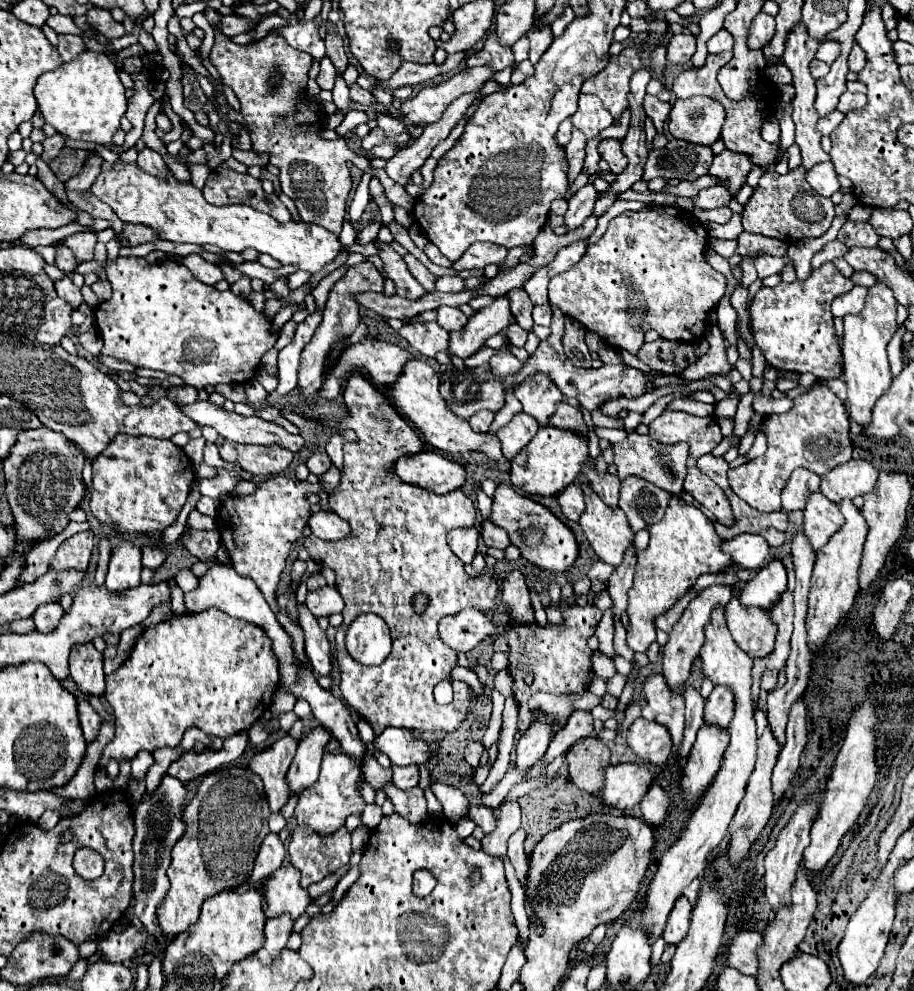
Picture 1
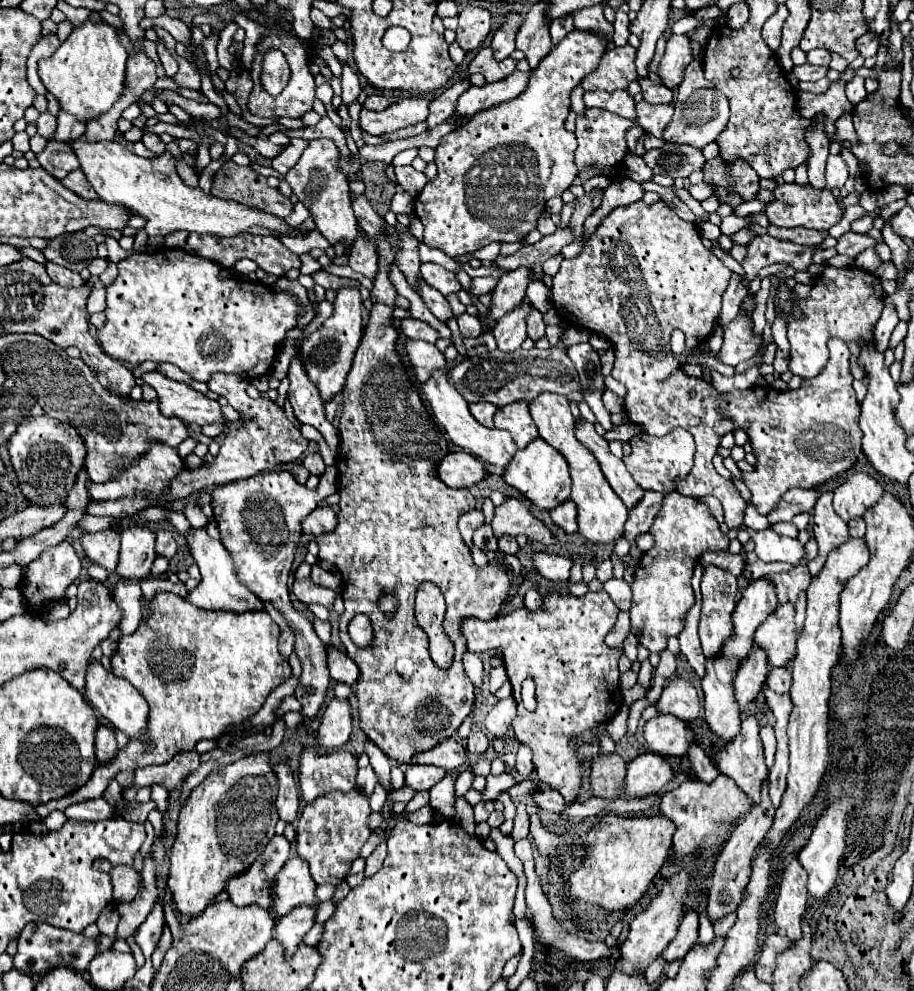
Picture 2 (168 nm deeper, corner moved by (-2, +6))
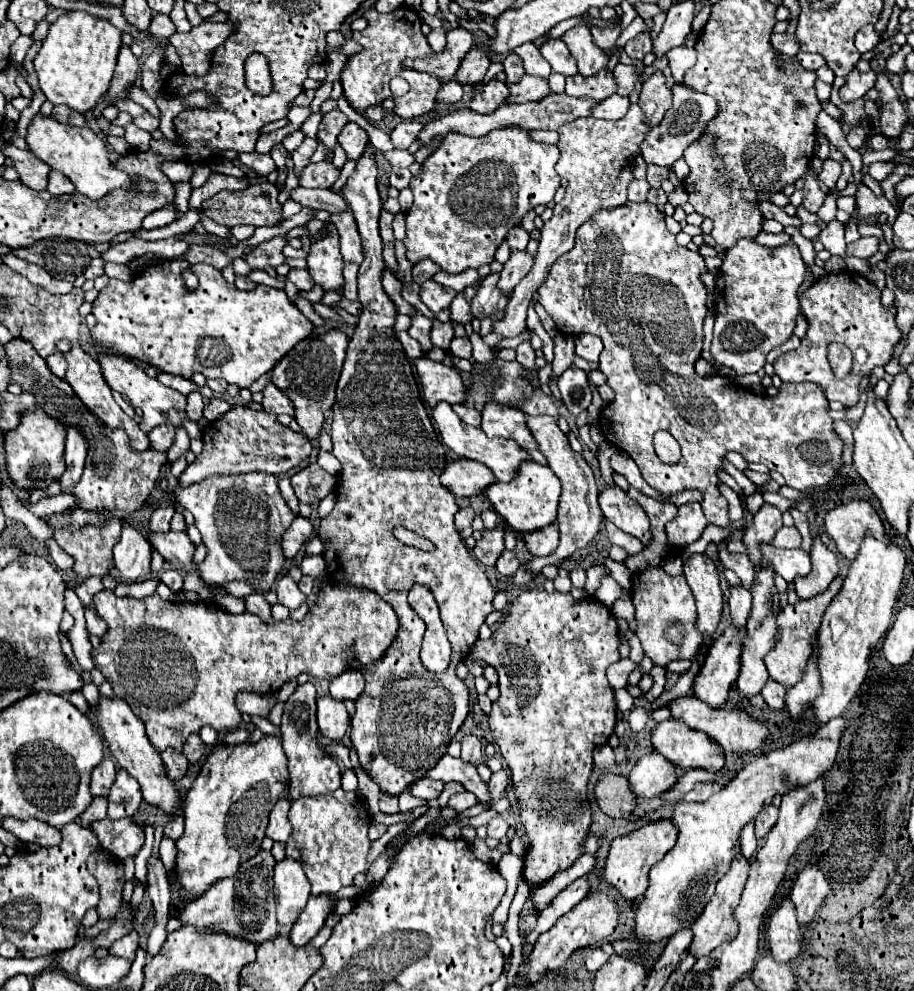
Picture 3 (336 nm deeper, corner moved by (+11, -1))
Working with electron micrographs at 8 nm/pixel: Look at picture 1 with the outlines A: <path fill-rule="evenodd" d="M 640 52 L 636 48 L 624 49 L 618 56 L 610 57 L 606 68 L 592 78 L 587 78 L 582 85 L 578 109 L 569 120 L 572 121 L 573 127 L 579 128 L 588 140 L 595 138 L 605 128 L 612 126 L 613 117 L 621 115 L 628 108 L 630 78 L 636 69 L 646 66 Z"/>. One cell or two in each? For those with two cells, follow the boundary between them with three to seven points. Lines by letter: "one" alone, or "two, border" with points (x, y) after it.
A: two, border (581, 93), (595, 95), (612, 117)

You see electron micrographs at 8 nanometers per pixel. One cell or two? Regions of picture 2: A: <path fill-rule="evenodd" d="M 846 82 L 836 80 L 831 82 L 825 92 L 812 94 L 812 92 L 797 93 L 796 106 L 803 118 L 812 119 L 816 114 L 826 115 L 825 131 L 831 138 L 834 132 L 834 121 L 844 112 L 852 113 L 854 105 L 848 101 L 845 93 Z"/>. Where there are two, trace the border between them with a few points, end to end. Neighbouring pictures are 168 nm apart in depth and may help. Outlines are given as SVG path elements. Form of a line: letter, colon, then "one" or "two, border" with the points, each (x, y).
A: one

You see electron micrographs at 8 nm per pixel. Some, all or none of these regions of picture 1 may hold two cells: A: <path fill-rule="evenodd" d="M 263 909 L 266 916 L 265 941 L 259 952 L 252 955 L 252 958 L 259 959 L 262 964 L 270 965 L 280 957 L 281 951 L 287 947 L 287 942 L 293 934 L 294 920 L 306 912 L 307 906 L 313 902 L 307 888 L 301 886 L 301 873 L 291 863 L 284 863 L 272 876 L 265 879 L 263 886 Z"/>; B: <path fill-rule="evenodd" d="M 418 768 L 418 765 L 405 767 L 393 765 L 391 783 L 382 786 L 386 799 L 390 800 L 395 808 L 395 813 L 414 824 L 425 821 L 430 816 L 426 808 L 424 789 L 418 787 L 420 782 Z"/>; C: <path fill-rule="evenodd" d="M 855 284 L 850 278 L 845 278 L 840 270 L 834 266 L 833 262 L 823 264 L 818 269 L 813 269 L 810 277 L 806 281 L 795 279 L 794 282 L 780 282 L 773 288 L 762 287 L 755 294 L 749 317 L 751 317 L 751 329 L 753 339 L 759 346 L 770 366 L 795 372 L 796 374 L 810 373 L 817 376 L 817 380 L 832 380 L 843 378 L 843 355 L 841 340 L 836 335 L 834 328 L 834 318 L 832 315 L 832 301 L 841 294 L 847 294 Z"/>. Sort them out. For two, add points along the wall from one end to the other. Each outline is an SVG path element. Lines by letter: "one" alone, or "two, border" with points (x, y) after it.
A: two, border (266, 919), (284, 912), (294, 919)
B: two, border (391, 783), (402, 789), (417, 787)
C: one

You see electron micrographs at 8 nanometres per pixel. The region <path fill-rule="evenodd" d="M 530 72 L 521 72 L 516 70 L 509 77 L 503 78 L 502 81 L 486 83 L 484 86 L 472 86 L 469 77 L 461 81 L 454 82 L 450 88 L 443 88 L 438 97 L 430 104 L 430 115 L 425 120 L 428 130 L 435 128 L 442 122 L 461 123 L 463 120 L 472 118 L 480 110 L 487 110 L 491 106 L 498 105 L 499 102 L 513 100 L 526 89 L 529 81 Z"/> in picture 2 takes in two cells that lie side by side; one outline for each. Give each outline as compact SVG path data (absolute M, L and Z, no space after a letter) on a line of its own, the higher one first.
M516 70L502 81L470 86L459 96L454 113L447 122L461 123L472 118L480 110L487 110L499 102L513 100L526 89L530 72Z
M467 77L459 82L454 82L450 88L441 89L439 96L430 104L430 115L425 120L426 128L430 130L449 120L452 113L454 113L459 96L470 86L469 77Z

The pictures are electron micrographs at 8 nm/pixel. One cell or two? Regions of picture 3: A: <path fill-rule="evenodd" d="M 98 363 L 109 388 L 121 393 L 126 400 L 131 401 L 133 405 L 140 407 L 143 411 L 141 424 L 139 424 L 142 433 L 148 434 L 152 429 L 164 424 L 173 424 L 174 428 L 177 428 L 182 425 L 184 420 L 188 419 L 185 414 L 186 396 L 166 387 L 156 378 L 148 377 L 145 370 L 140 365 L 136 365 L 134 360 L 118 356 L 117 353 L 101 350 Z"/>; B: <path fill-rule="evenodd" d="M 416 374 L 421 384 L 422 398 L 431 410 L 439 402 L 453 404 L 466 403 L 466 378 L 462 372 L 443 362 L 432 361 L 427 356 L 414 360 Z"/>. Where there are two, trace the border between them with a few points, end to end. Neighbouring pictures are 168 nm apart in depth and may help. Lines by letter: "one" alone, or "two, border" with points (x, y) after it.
A: one
B: one

